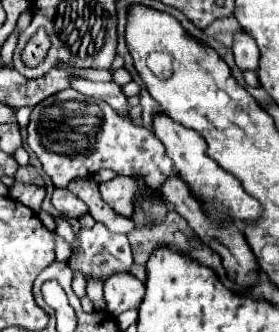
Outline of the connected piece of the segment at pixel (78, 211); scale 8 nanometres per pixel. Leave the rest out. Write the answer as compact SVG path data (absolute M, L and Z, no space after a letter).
M55 189L53 197L55 197L55 209L69 219L77 219L79 215L87 213L85 203L79 197L75 197L69 189Z

